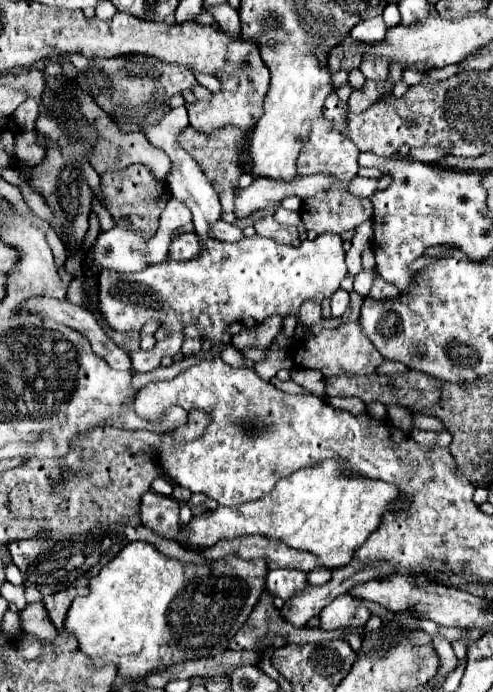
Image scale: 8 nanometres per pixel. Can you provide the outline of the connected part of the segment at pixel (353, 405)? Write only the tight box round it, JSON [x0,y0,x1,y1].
[328,398,366,414]

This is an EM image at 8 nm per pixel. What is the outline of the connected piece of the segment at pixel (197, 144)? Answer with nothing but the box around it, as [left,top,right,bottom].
[180,126,246,192]

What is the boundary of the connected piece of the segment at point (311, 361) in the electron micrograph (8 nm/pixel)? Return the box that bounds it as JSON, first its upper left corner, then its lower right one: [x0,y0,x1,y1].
[292,322,384,376]

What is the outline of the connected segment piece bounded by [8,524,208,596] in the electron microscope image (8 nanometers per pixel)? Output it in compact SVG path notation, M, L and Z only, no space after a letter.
M110 524L108 528L98 528L94 532L88 534L78 534L78 536L70 536L66 540L50 540L50 538L42 538L42 536L34 536L28 540L20 540L10 544L10 554L12 554L12 562L18 566L18 570L24 576L24 586L34 586L40 590L42 596L54 594L62 588L70 588L70 586L88 586L90 578L96 576L102 566L106 566L126 544L134 542L134 540L144 540L154 544L162 554L182 560L182 562L192 562L192 564L200 564L200 562L208 562L204 556L198 556L194 552L188 552L186 548L182 548L180 544L176 544L174 540L162 540L162 536L154 536L154 532L150 532L150 528L146 526L128 526L128 524Z

